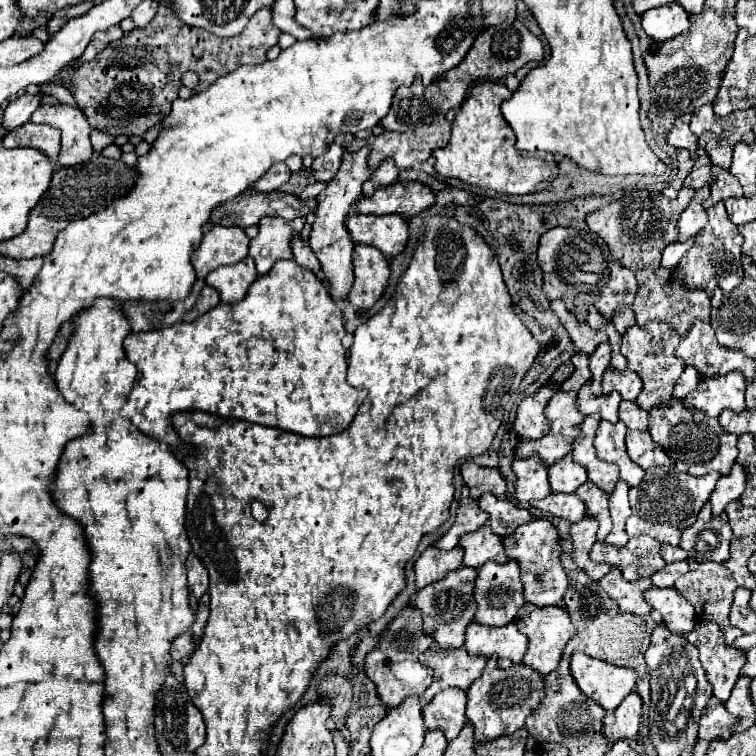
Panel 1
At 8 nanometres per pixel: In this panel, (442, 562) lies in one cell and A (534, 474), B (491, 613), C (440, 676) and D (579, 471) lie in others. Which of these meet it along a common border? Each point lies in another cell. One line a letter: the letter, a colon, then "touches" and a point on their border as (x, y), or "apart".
A: apart
B: apart
C: apart
D: apart

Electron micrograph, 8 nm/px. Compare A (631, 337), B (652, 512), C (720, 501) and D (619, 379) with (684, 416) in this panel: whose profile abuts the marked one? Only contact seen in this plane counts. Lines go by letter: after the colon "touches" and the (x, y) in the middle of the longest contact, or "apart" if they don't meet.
A: touches (661, 404)
B: touches (696, 475)
C: touches (730, 471)
D: apart

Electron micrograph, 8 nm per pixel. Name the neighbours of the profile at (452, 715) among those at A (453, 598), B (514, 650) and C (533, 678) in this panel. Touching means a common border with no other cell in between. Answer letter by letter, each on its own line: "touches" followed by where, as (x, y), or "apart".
A: apart
B: apart
C: touches (465, 706)

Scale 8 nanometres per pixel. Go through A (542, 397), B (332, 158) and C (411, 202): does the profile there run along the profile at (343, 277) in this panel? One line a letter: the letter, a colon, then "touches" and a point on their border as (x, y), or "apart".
A: apart
B: touches (339, 167)
C: touches (358, 201)

